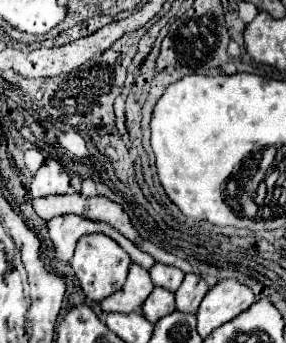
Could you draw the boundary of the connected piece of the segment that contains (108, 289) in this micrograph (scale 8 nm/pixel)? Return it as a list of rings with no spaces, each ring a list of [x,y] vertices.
[[[97,233],[81,237],[81,241],[77,243],[77,249],[75,249],[75,255],[71,259],[71,267],[75,271],[75,277],[81,283],[85,297],[95,303],[101,303],[105,297],[121,291],[121,287],[125,285],[125,279],[127,279],[129,265],[131,265],[129,255],[113,239],[109,239],[105,235],[97,235]]]

